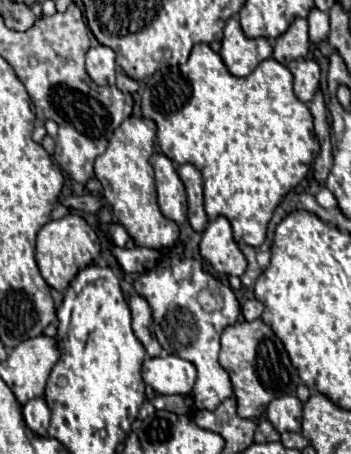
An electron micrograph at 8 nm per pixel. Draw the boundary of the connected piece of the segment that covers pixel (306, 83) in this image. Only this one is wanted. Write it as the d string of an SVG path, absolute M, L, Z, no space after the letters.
M292 60L290 62L290 72L294 76L294 92L296 96L308 104L314 98L314 92L320 84L320 68L314 60Z

